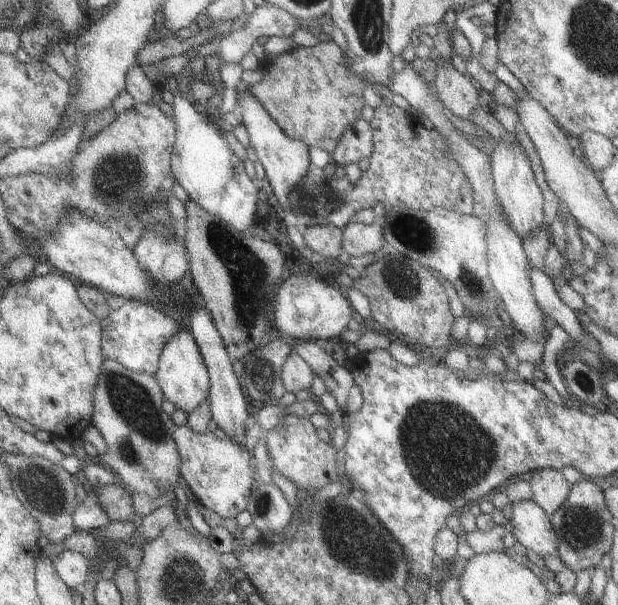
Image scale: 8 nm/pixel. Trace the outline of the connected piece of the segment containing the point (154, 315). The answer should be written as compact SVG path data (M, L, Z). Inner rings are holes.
M127 300L119 309L114 310L104 322L104 354L108 359L114 359L133 371L146 371L157 375L160 370L160 359L168 343L181 333L181 326L157 310L152 303Z

